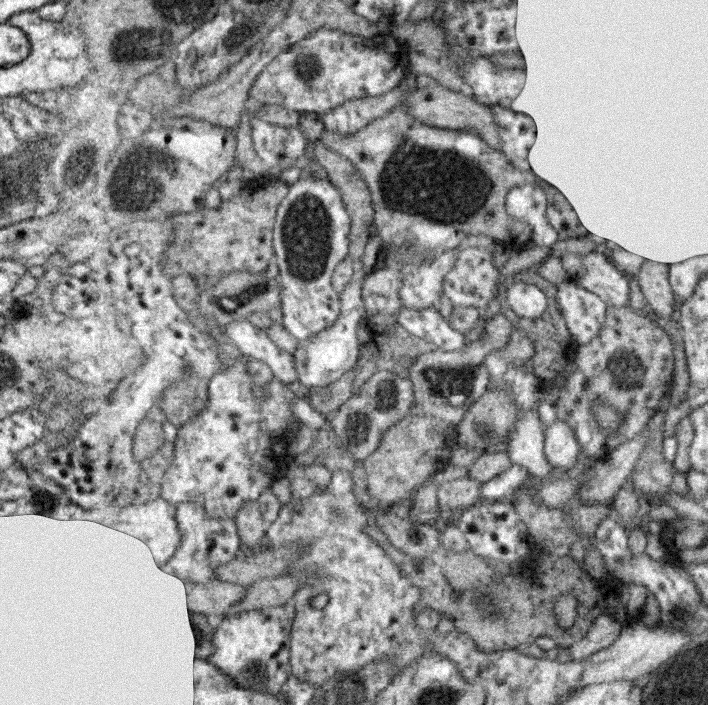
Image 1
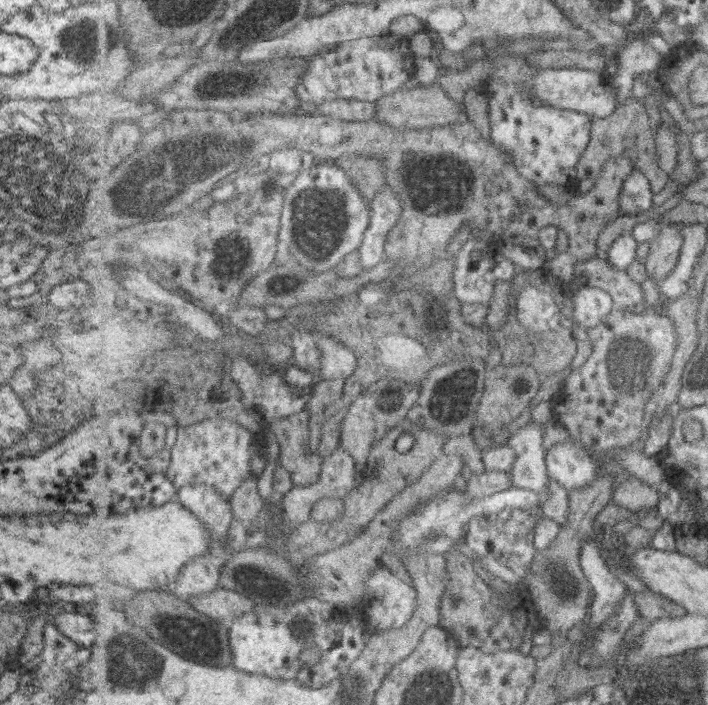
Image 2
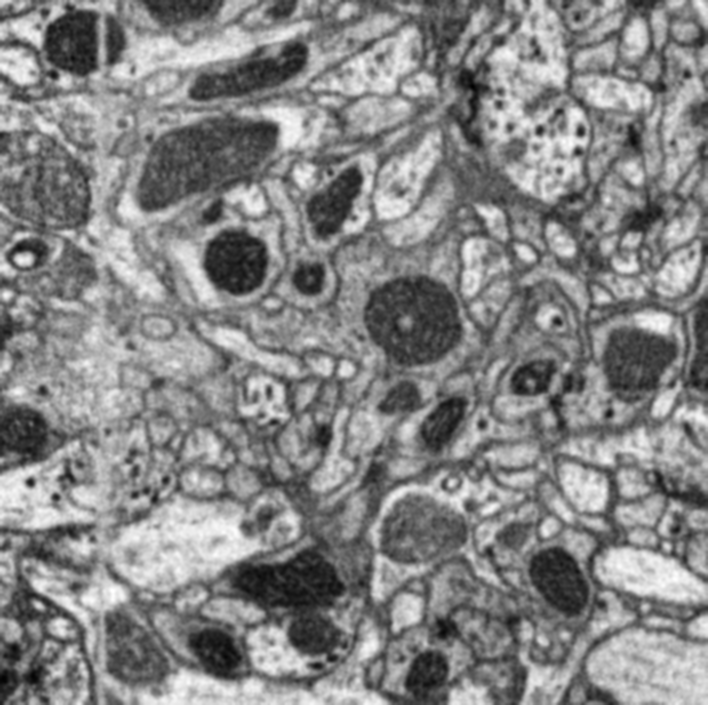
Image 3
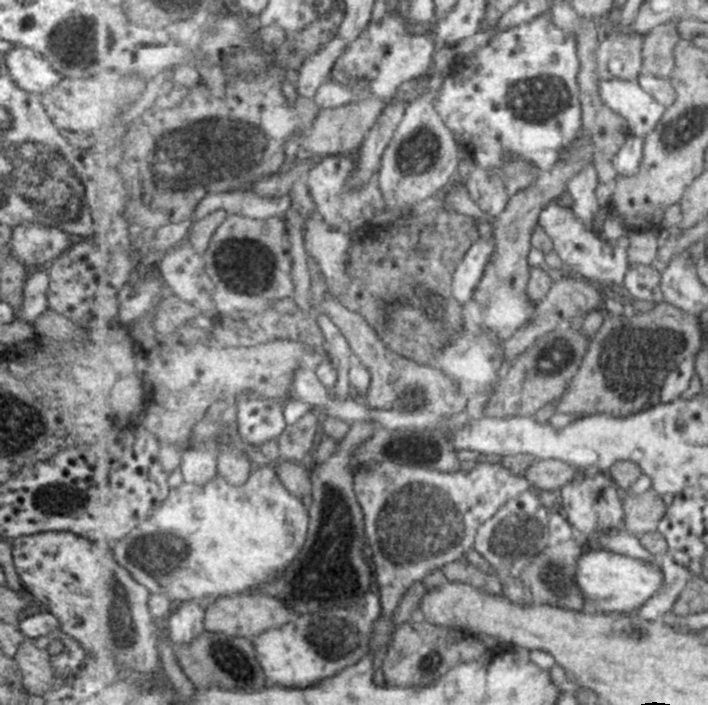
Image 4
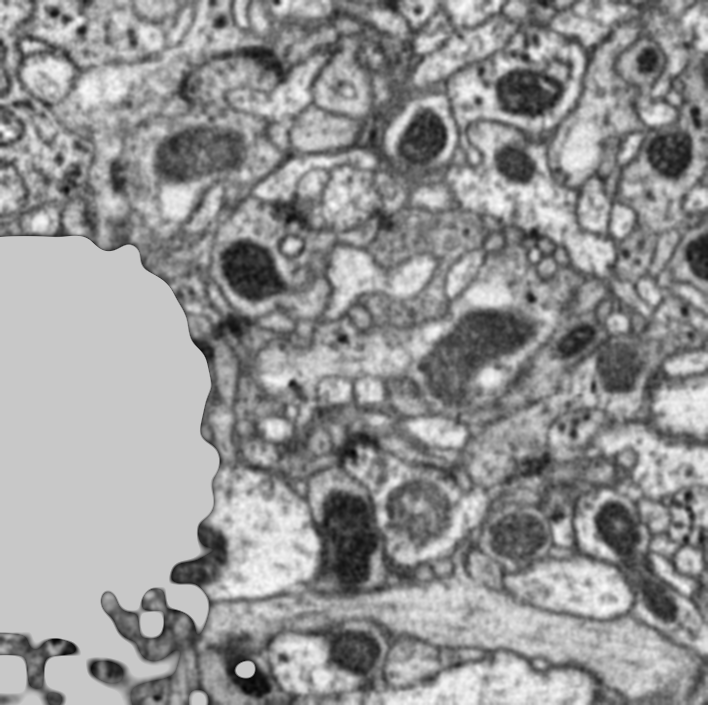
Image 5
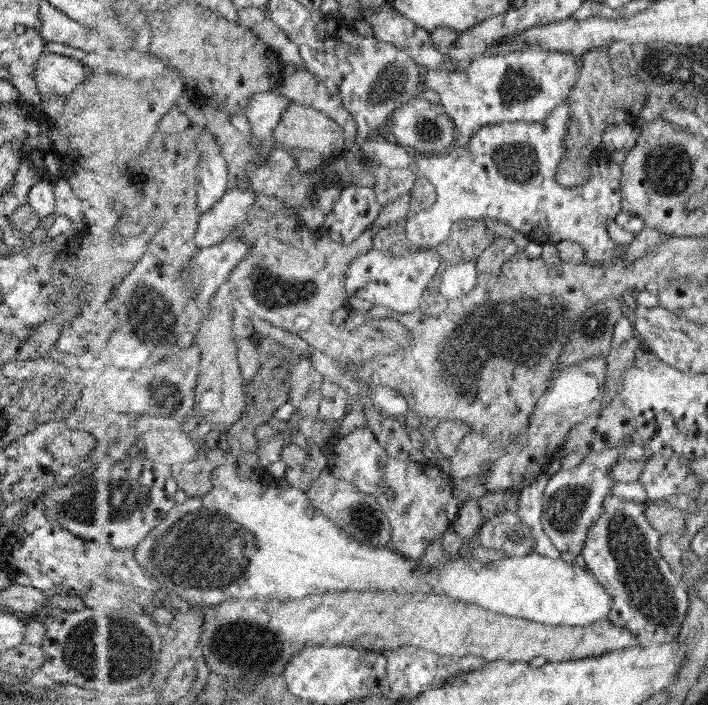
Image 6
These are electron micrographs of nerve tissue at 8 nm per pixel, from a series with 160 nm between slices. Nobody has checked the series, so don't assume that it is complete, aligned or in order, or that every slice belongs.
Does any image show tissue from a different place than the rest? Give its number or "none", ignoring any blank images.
none

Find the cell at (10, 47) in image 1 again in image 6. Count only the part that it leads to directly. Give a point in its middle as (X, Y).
(59, 75)

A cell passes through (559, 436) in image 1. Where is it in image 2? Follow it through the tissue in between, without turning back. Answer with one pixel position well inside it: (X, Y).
(567, 462)

